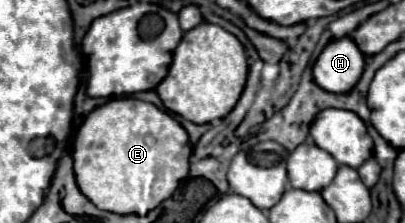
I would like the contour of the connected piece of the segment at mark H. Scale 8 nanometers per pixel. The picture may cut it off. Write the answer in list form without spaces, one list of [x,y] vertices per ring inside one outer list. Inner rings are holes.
[[[348,36],[332,40],[318,56],[312,74],[316,84],[328,92],[348,92],[364,70],[364,54]]]

